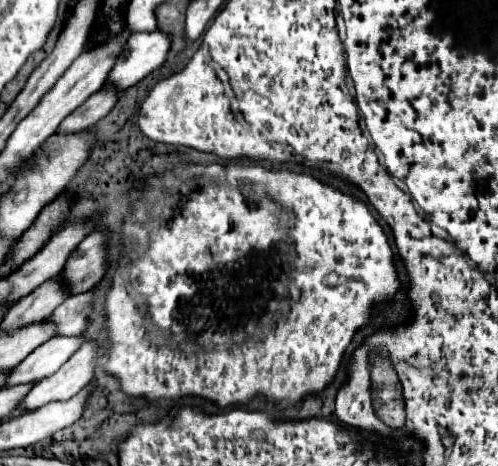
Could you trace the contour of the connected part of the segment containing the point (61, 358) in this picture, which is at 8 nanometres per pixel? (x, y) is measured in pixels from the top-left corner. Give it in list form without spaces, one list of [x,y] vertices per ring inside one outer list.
[[[77,336],[47,340],[47,344],[41,344],[39,348],[35,348],[35,352],[27,356],[27,360],[17,364],[9,372],[1,388],[13,388],[17,384],[33,384],[55,374],[79,346],[81,346],[81,340]]]

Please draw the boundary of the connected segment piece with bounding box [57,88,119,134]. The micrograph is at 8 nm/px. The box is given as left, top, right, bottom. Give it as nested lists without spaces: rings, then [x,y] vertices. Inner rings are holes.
[[[101,88],[99,92],[95,92],[95,96],[89,96],[79,108],[75,108],[75,112],[71,112],[57,128],[59,134],[77,134],[87,130],[89,126],[93,126],[97,120],[101,120],[103,116],[109,114],[109,110],[115,106],[117,102],[117,92],[115,88]]]

